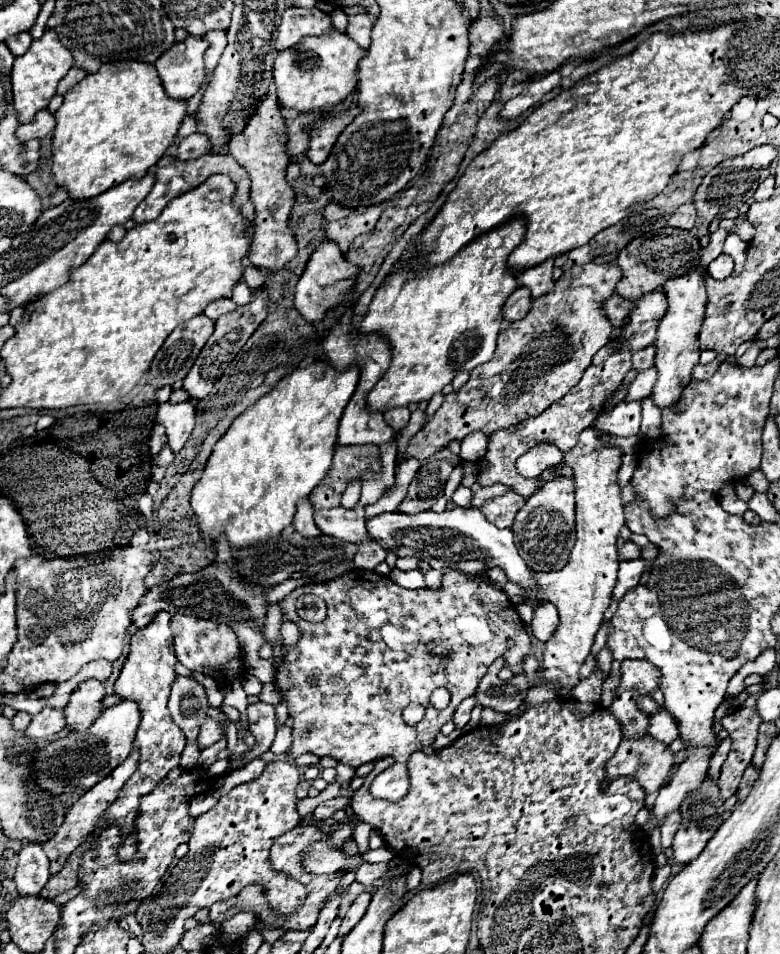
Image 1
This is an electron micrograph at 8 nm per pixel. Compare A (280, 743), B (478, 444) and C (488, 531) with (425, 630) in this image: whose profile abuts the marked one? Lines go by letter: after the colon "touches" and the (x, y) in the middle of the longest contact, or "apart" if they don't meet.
A: touches (291, 741)
B: apart
C: touches (463, 571)

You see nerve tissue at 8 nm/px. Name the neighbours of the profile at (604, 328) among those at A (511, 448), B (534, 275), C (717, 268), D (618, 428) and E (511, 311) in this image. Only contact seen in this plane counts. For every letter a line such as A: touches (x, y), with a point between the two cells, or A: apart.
A: touches (544, 409)
B: touches (546, 293)
C: apart
D: apart
E: touches (524, 315)

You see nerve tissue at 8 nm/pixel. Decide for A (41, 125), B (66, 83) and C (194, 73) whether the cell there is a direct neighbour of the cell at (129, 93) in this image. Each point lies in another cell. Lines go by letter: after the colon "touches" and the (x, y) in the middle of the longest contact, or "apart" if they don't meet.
A: touches (54, 125)
B: touches (74, 85)
C: touches (163, 86)

